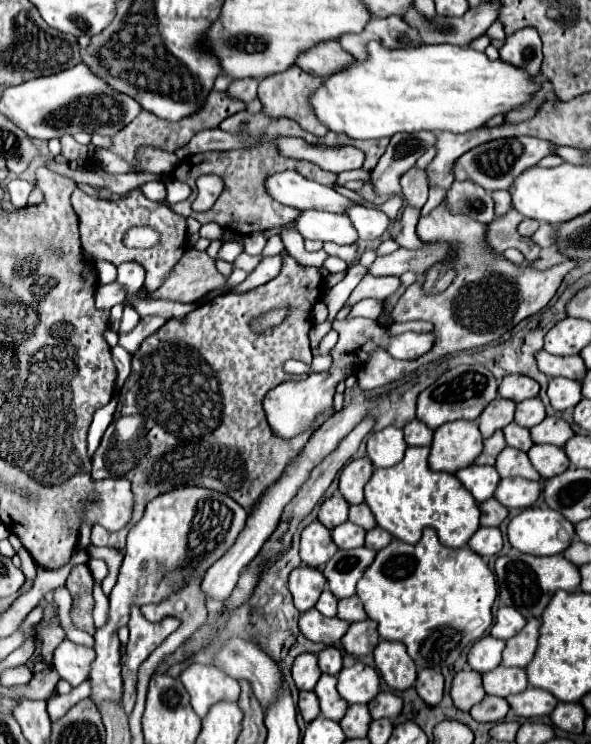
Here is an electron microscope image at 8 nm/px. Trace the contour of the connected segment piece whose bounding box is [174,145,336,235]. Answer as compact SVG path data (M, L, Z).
M258 145L252 149L242 149L242 151L204 151L192 157L186 157L184 161L180 161L180 165L174 171L174 177L180 181L186 181L192 189L194 183L200 175L206 173L216 173L224 179L224 191L218 197L218 201L214 203L214 207L206 213L194 213L190 211L190 203L192 203L192 195L188 197L188 201L182 201L178 205L178 213L186 215L186 217L194 217L196 221L200 221L202 225L208 221L216 221L220 227L226 227L238 235L250 235L254 231L266 231L278 225L286 225L292 223L294 217L298 215L296 209L286 207L276 203L274 199L270 199L270 195L264 189L264 179L276 171L284 171L284 169L294 169L300 175L318 181L322 185L334 185L336 175L322 171L320 167L308 163L308 161L296 161L296 159L286 159L280 153L276 153L276 149L272 145Z

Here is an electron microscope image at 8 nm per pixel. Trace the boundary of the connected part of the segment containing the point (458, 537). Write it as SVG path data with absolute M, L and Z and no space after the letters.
M408 447L404 459L388 469L376 469L364 487L366 505L372 509L378 527L392 533L404 543L416 545L422 529L436 529L440 543L452 549L466 547L468 539L480 527L480 509L476 499L452 473L428 469L430 447Z

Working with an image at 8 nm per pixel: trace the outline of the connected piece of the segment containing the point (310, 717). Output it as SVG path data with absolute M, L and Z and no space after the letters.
M300 691L298 709L300 709L300 713L302 713L302 717L304 717L306 723L314 721L320 715L320 703L318 703L316 693L312 693L312 691Z

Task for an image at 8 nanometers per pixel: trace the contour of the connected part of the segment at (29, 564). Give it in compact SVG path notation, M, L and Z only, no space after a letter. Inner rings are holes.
M24 548L18 551L17 555L20 557L22 563L20 570L24 573L26 579L35 579L36 577L36 563L30 553Z

